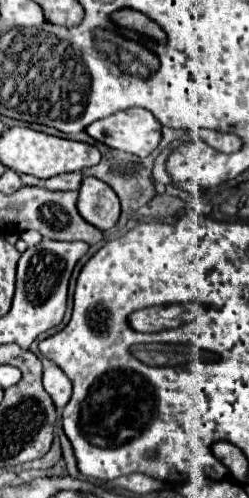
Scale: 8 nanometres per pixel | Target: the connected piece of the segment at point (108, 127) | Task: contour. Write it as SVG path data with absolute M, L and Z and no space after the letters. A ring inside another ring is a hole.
M143 107L117 111L85 129L93 139L111 149L147 157L161 141L161 123Z

